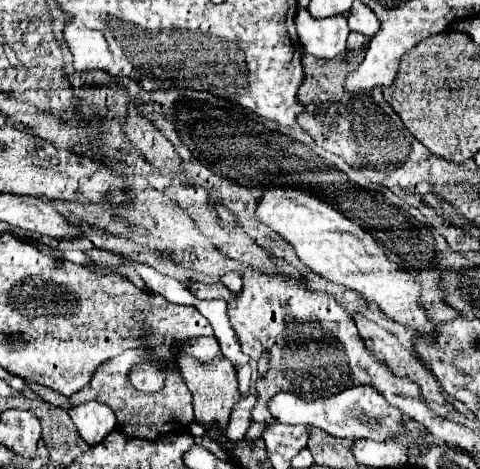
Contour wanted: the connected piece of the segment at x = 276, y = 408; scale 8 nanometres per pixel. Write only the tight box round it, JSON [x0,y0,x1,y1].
[267,386,405,442]

